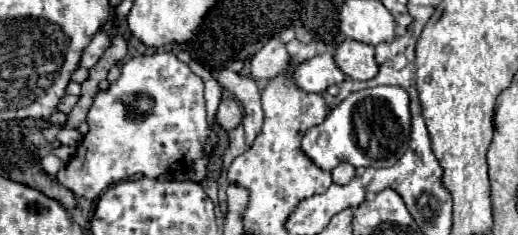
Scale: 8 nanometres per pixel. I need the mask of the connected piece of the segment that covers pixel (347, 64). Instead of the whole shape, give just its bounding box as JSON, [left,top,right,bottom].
[334,40,378,80]

